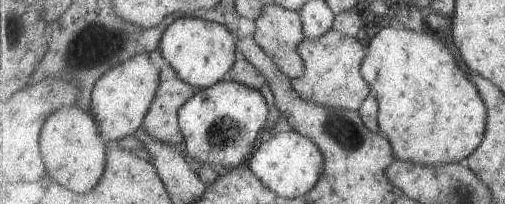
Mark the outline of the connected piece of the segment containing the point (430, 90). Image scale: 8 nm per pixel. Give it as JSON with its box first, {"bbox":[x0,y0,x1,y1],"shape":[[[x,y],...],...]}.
{"bbox":[362,24,489,165],"shape":[[[392,24],[381,29],[368,47],[370,53],[362,63],[362,77],[378,99],[381,134],[393,145],[396,158],[423,165],[441,165],[462,161],[478,149],[486,135],[489,111],[478,86],[460,69],[448,45],[434,34]]]}

